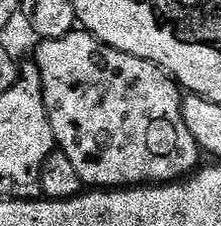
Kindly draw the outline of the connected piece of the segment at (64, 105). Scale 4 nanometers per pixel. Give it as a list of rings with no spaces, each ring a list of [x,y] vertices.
[[[75,30],[63,38],[42,40],[36,46],[38,48],[35,63],[41,75],[41,93],[47,110],[47,118],[51,122],[53,142],[59,151],[67,154],[67,159],[75,165],[75,171],[78,172],[82,185],[93,190],[112,190],[115,188],[136,188],[147,184],[172,184],[197,171],[202,163],[203,153],[198,148],[195,138],[191,138],[191,130],[187,130],[187,122],[183,122],[182,89],[177,81],[168,76],[162,68],[147,62],[143,58],[135,58],[135,54],[115,50],[84,30]]]

